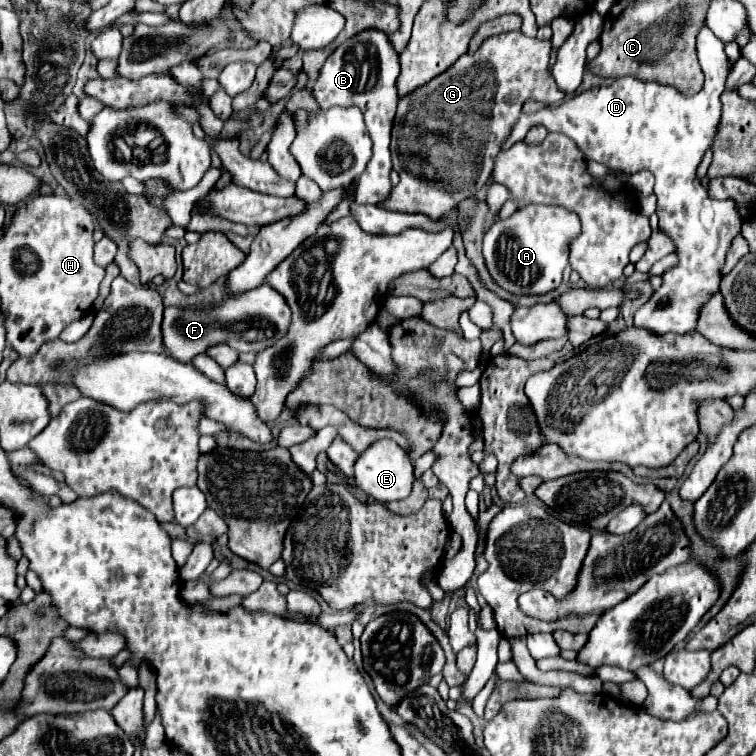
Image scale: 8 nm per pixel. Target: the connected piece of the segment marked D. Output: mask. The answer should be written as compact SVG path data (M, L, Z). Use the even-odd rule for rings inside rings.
M706 26L700 28L696 44L698 58L702 58L702 72L706 76L704 88L696 96L682 96L676 88L624 76L614 80L610 86L590 88L562 104L538 110L534 114L522 112L502 148L508 150L512 144L524 140L532 126L542 124L548 132L560 132L572 138L588 160L630 174L638 170L654 172L658 196L656 214L660 218L660 228L676 244L676 254L680 260L676 268L662 276L662 286L634 314L634 326L656 336L664 336L668 332L686 334L694 330L702 304L718 292L718 270L724 264L732 238L742 226L742 218L734 210L734 202L712 200L696 176L696 168L704 152L710 148L720 124L720 94L724 92L728 78L724 44L708 32Z

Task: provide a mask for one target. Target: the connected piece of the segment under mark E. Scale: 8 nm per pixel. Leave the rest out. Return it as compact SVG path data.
M378 440L372 444L356 462L356 474L354 474L356 486L362 488L368 496L378 500L380 504L388 504L392 500L404 500L412 492L412 484L416 480L414 476L414 464L408 458L408 454L392 440Z

